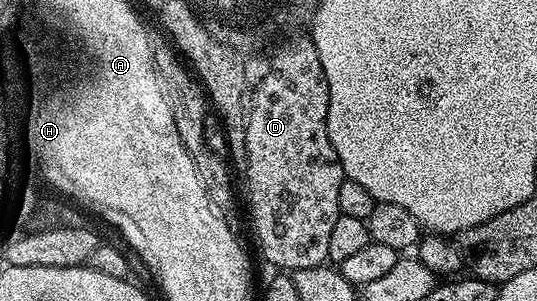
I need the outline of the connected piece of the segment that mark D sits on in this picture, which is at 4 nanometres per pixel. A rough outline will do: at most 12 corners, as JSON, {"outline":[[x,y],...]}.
{"outline":[[310,45],[247,116],[251,224],[279,270],[328,263],[344,180]]}

